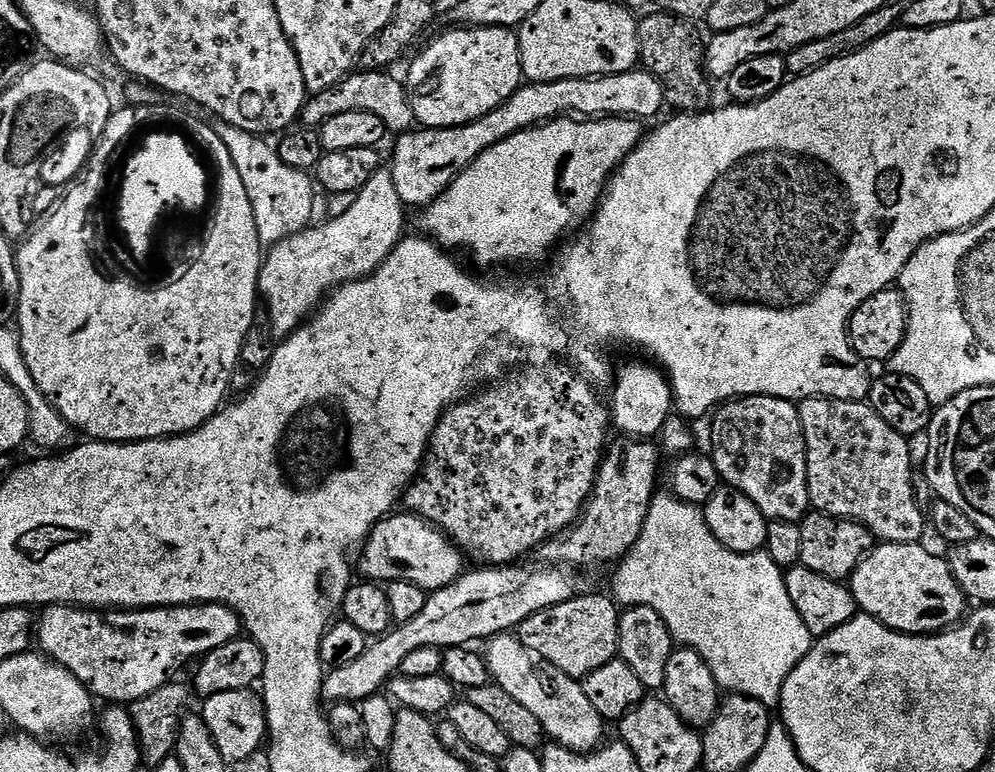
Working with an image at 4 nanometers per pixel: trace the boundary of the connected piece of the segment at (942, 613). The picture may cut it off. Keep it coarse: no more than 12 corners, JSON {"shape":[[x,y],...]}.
{"shape":[[877,543],[857,609],[895,632],[956,627],[966,597],[943,555]]}

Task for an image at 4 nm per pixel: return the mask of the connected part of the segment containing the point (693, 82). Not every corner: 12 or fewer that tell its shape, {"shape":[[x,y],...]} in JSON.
{"shape":[[652,10],[638,20],[643,71],[669,109],[713,107],[705,37],[691,19]]}

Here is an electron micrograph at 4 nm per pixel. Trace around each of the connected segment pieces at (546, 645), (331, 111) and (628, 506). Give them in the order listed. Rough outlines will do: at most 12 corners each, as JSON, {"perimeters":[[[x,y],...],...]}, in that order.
{"perimeters":[[[578,594],[526,618],[520,641],[588,676],[617,659],[621,609]],[[356,70],[309,95],[303,123],[316,130],[362,110],[389,133],[413,131],[405,81]],[[607,445],[579,520],[549,540],[557,565],[627,556],[658,492],[662,452]]]}

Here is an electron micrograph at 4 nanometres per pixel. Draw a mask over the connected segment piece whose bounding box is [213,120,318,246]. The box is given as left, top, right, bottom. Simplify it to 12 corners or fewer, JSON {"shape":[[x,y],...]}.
{"shape":[[224,120],[261,245],[313,223],[315,179]]}

